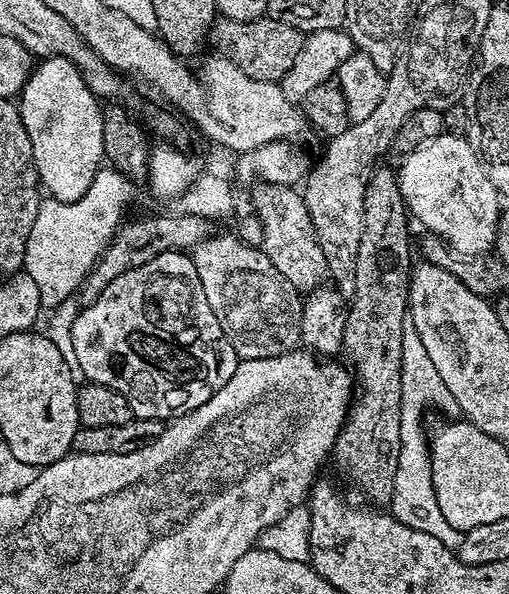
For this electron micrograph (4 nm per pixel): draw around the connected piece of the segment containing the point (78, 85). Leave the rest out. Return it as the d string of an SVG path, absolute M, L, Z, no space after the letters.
M44 58L32 69L29 80L17 96L19 115L29 134L33 160L44 191L56 202L75 202L89 190L93 176L104 165L103 157L103 106L95 93L88 88L79 69L68 58Z

